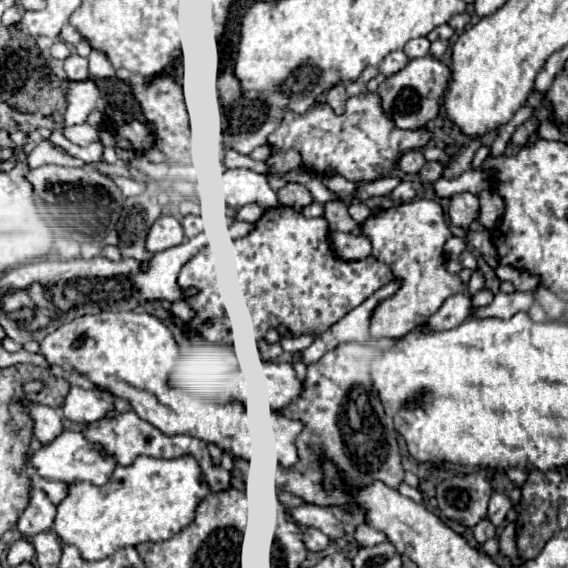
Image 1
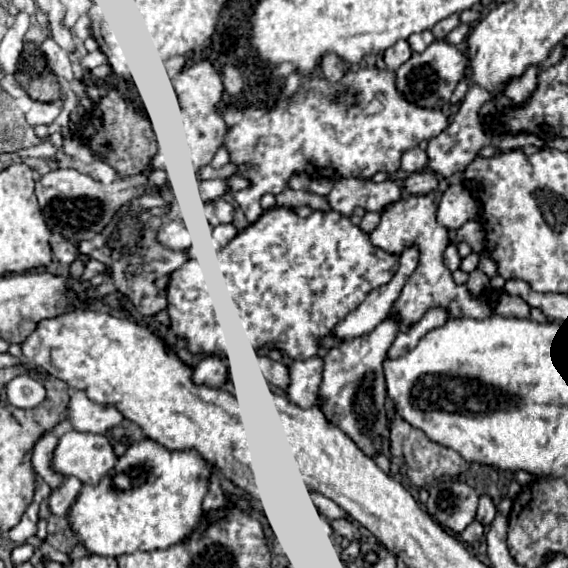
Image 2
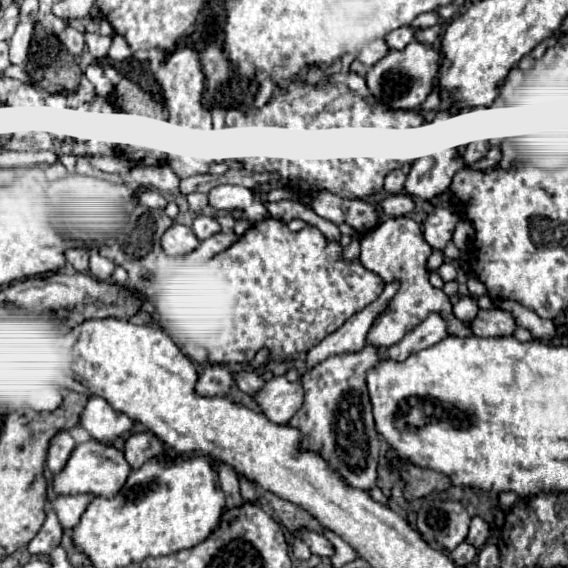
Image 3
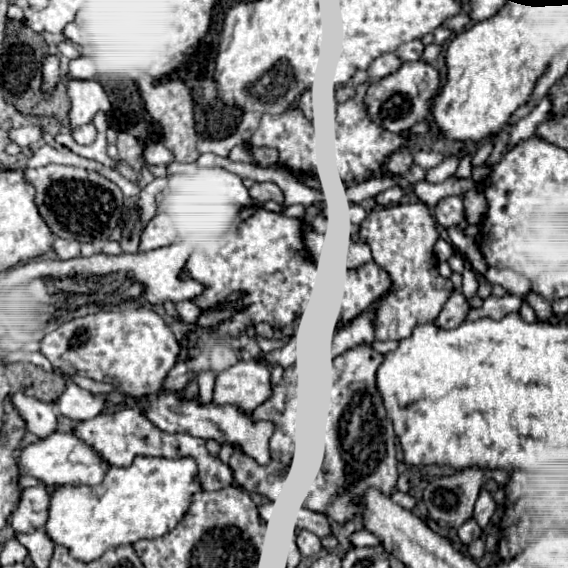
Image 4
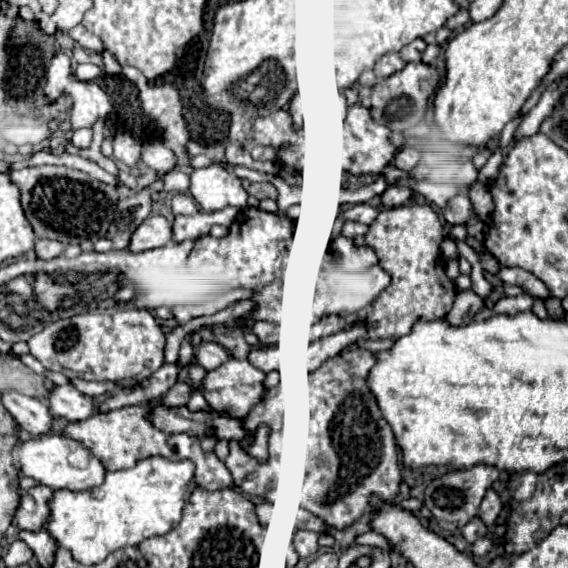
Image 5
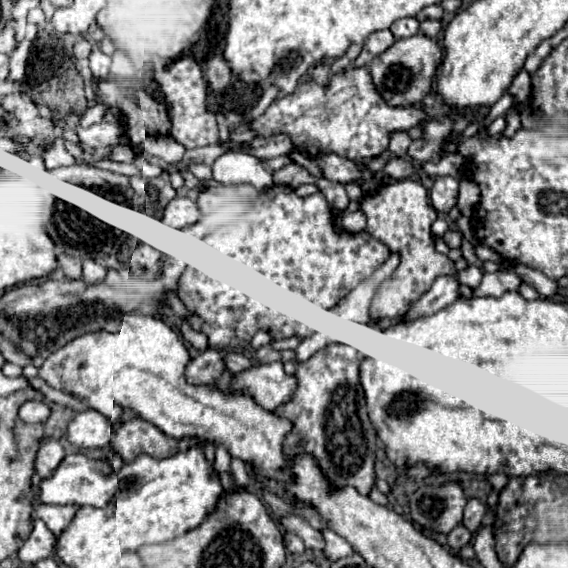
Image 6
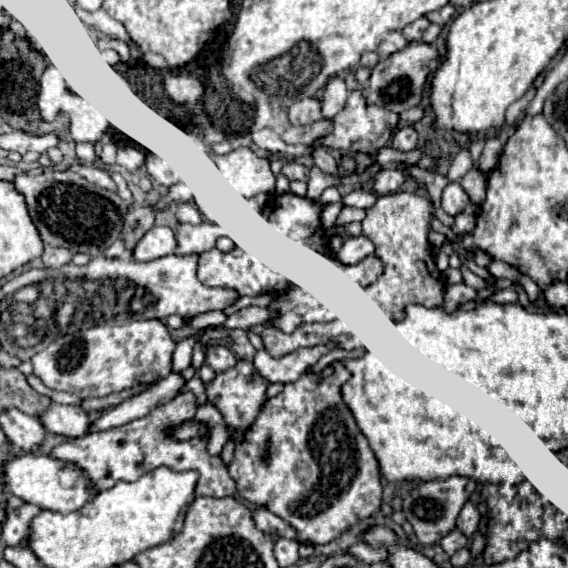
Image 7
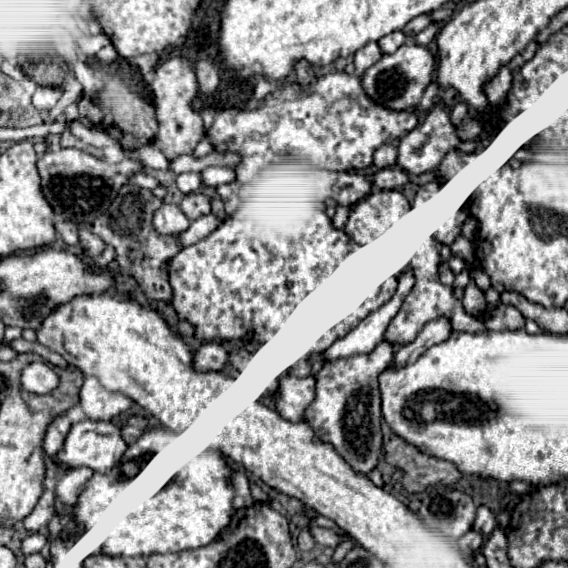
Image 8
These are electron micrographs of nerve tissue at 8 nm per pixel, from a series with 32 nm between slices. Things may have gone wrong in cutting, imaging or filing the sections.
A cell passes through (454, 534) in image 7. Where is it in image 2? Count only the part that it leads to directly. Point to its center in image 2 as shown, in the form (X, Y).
(474, 533)

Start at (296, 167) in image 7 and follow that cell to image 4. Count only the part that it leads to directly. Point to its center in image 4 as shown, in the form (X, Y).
(263, 192)

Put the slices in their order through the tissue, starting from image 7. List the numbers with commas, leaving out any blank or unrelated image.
7, 5, 4, 1, 6, 3, 8, 2

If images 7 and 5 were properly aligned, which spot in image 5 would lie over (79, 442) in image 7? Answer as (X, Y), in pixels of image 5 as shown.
(81, 424)

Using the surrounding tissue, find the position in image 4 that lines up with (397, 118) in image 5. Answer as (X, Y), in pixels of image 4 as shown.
(390, 119)

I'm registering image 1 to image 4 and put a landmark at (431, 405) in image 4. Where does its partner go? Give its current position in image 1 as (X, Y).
(431, 403)

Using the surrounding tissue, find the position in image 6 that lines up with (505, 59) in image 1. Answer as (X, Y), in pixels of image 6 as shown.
(497, 43)

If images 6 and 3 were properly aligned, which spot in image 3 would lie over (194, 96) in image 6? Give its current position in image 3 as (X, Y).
(190, 92)

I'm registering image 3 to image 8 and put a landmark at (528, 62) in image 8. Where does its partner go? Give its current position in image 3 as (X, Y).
(539, 59)

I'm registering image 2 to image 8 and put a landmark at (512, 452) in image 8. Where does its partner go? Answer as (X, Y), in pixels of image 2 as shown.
(511, 440)

